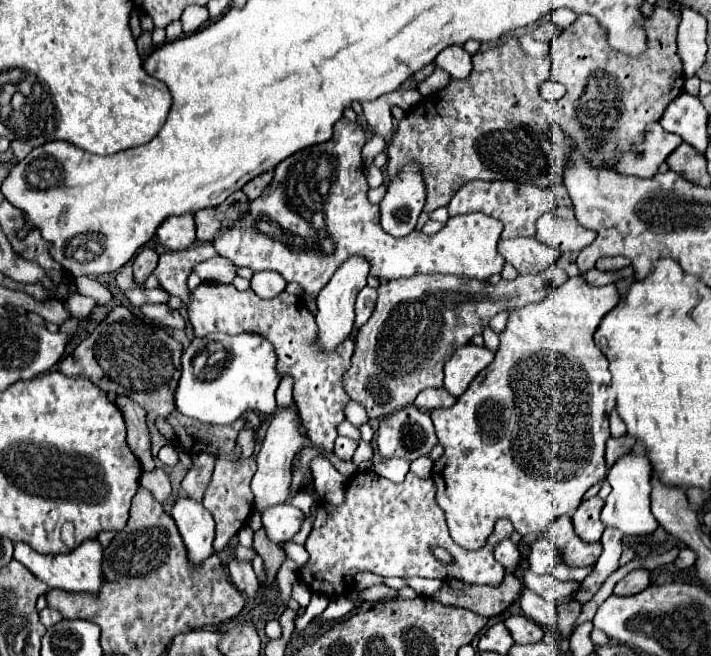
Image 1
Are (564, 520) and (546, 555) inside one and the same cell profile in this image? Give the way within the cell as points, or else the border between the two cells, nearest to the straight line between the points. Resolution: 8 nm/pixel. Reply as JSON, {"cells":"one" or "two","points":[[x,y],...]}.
{"cells":"two","points":[[543,536],[559,551],[563,561],[569,567],[581,568],[592,566]]}

